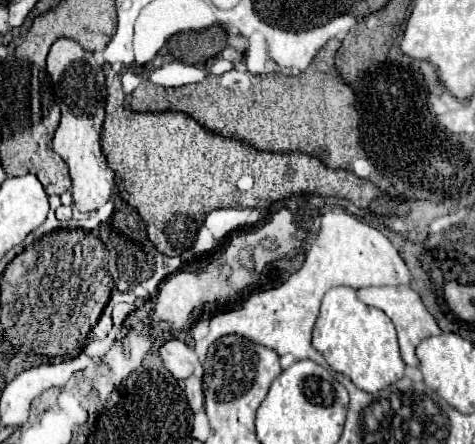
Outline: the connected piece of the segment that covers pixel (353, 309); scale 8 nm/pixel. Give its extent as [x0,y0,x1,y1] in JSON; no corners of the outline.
[313,287,405,393]

